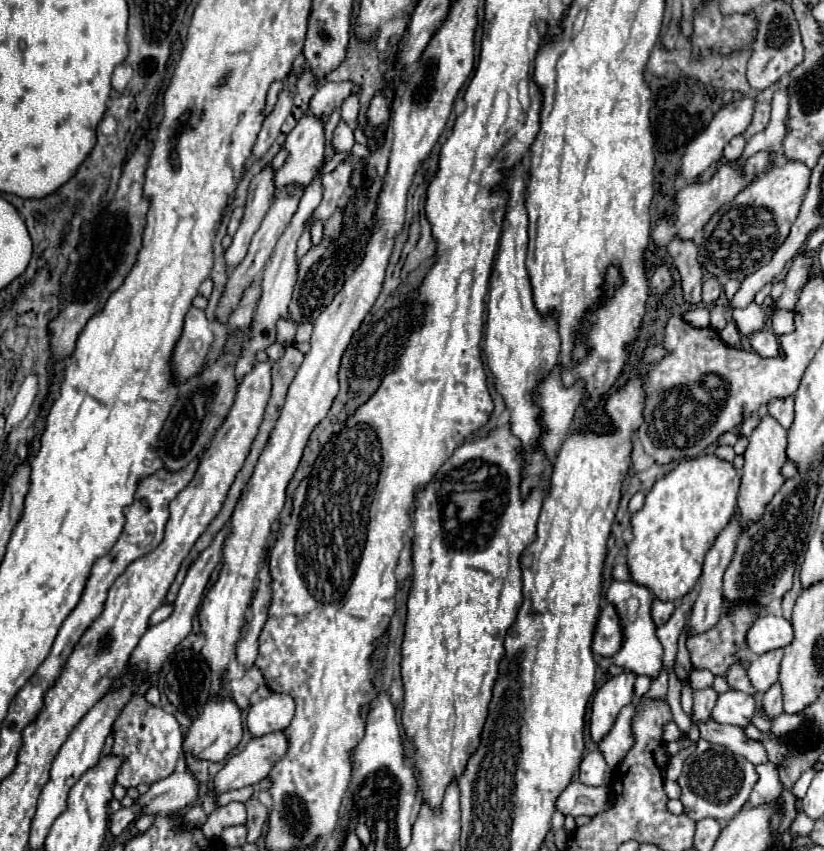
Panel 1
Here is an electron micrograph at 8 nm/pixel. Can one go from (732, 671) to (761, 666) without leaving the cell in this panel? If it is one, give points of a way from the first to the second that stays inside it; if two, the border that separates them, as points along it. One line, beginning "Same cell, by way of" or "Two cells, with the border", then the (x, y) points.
Two cells, with the border (747, 662), (747, 672), (749, 680), (751, 681), (751, 684), (758, 690), (759, 694)

